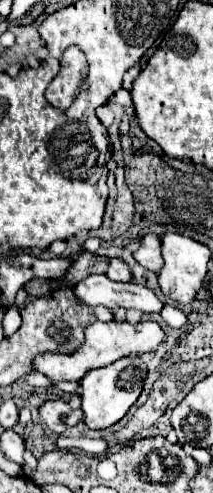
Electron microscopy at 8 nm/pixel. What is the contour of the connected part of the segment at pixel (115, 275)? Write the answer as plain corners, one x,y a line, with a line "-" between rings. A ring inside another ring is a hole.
111,259
111,265
105,271
105,275
109,275
113,281
117,282
133,281
133,275
131,275
129,265
125,261
121,261
121,259

